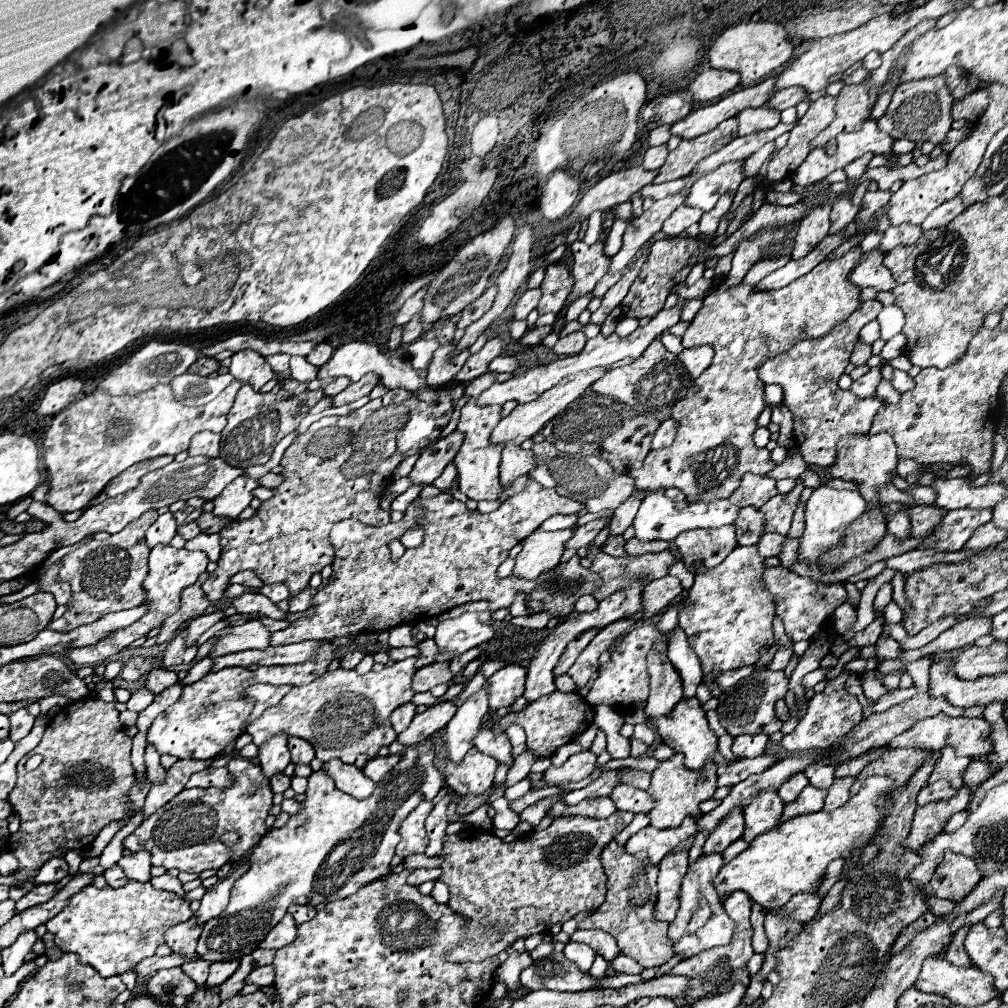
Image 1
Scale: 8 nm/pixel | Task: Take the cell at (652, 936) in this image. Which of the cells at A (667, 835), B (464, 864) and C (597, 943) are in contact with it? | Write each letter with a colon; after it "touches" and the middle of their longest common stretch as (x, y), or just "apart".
A: touches (640, 853)
B: touches (605, 875)
C: touches (606, 932)

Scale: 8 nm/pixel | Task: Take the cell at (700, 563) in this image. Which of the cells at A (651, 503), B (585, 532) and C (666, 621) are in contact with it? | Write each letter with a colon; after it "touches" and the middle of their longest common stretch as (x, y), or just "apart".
A: touches (703, 528)
B: apart
C: apart

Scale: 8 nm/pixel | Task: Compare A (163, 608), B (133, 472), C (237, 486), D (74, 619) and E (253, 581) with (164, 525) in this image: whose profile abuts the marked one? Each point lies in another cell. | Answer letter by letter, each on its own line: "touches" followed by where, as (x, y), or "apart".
A: touches (160, 543)
B: apart
C: apart
D: touches (147, 530)
E: apart

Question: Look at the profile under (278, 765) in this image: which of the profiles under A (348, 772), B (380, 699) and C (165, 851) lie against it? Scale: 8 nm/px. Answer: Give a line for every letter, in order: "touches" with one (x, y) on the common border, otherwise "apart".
A: apart
B: touches (273, 736)
C: touches (262, 771)

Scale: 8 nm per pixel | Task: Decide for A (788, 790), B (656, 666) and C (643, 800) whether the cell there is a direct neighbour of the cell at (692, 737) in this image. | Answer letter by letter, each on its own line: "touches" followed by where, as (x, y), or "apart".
A: apart
B: touches (670, 713)
C: apart

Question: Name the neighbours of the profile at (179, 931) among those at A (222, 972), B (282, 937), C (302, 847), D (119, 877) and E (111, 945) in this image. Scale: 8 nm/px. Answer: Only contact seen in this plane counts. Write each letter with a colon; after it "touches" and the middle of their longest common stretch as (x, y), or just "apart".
A: apart
B: apart
C: touches (197, 940)
D: apart
E: touches (175, 925)

